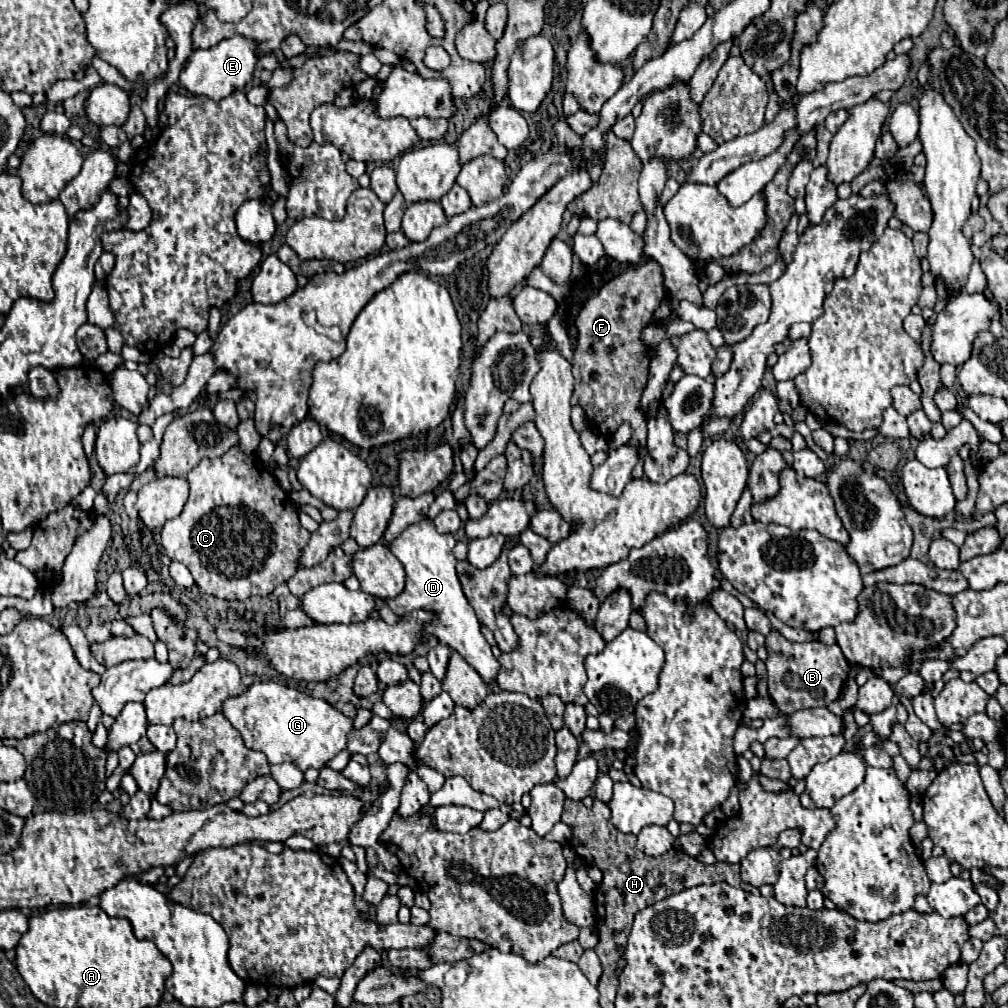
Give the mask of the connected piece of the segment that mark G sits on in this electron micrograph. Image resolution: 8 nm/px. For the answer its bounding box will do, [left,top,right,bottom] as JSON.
[223,682,353,770]

